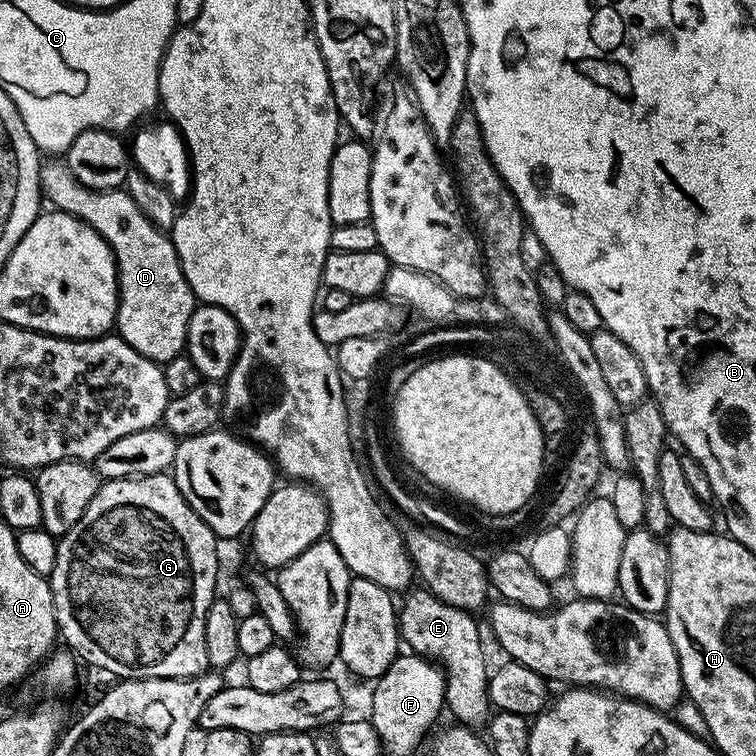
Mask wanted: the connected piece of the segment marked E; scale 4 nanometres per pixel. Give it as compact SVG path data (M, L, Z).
M423 586L403 593L398 604L400 638L413 653L423 654L438 662L444 674L444 698L447 711L457 716L464 726L483 725L490 716L488 678L490 664L484 661L484 644L480 641L480 628L476 616L458 606L442 602Z

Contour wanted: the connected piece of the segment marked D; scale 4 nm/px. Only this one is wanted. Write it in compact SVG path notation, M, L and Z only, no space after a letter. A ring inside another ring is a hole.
M45 163L40 170L40 187L53 209L69 212L86 222L104 241L116 259L116 277L120 287L120 301L116 307L115 331L138 354L158 365L169 364L186 348L186 334L190 314L198 306L196 295L190 290L182 274L180 259L171 235L158 229L130 198L126 190L95 192L78 182L70 174L67 163Z

